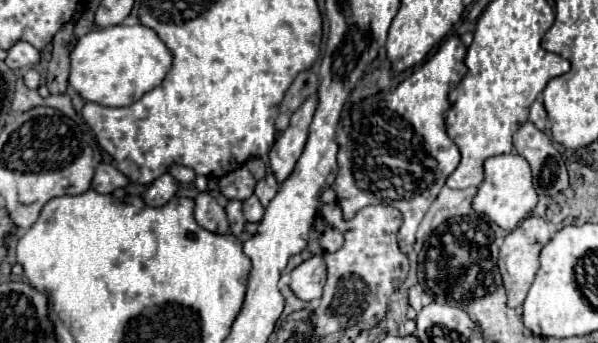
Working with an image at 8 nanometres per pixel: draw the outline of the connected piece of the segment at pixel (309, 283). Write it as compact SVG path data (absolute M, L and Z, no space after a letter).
M313 256L291 272L289 286L299 300L311 302L321 298L325 278L327 278L327 266L323 262L323 256Z

